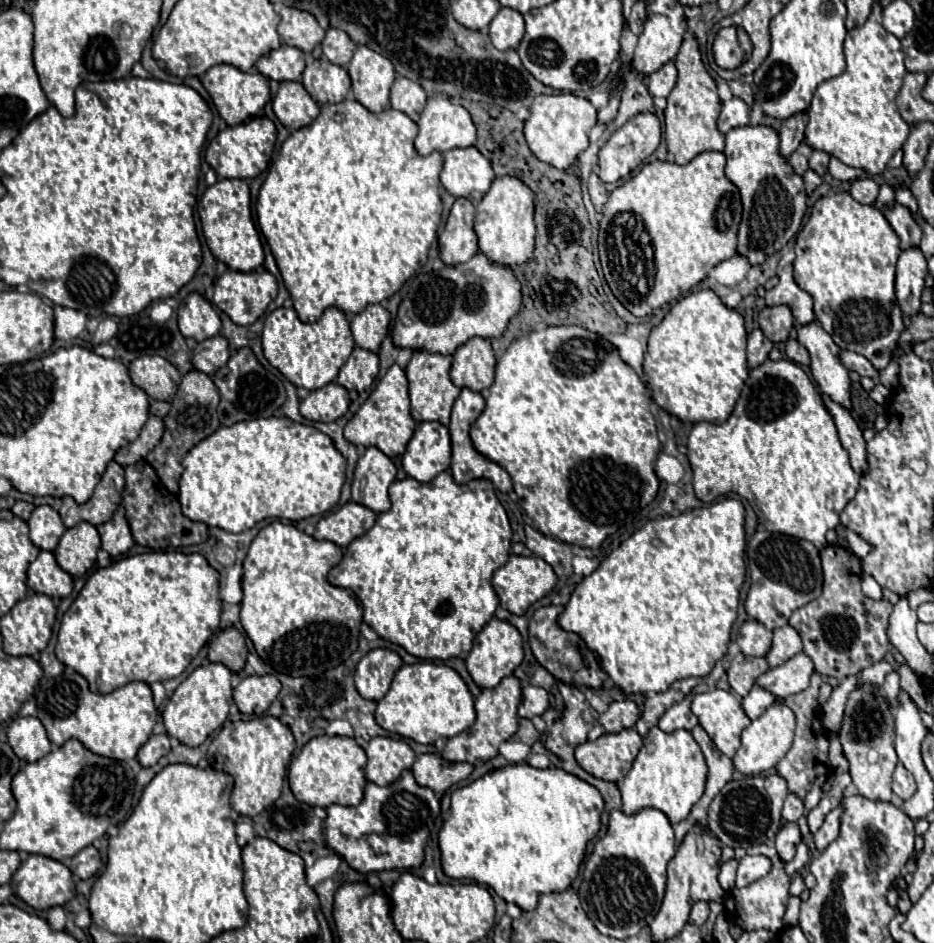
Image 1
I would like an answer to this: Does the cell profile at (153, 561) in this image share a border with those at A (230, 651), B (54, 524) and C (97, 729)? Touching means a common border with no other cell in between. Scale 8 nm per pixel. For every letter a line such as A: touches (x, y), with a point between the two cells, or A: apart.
A: touches (213, 635)
B: apart
C: touches (100, 692)

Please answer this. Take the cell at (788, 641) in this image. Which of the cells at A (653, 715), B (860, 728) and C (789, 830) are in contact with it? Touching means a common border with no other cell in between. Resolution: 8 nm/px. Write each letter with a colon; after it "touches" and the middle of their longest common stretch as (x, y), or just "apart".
A: apart
B: apart
C: apart

